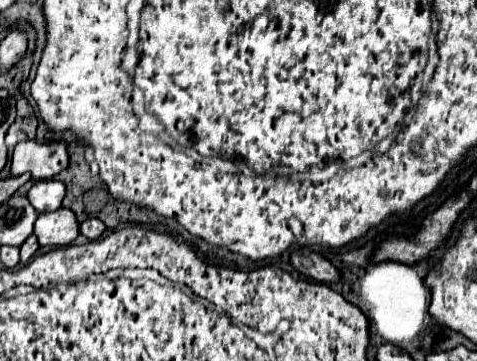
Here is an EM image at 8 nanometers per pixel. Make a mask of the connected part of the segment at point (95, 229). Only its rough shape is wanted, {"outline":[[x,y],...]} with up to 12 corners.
{"outline":[[96,216],[80,224],[80,232],[90,240],[98,240],[104,222]]}

